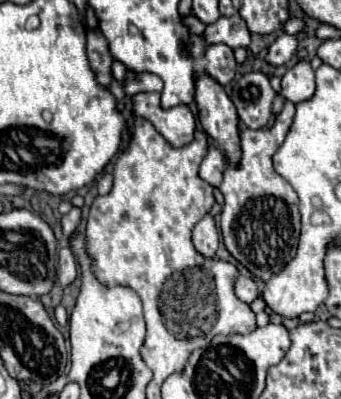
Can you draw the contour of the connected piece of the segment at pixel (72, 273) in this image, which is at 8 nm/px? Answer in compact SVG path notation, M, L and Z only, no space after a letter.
M61 246L59 248L59 266L57 266L57 272L59 272L59 284L65 288L69 286L75 276L77 276L77 268L75 268L75 258L73 258L73 252L69 246Z

